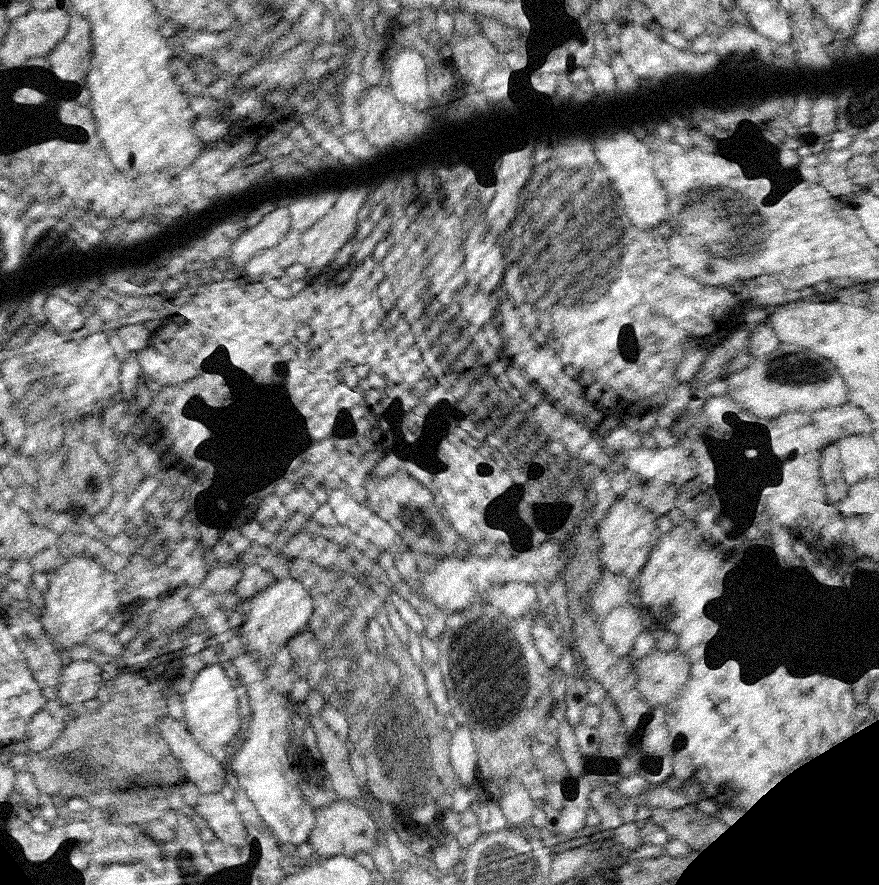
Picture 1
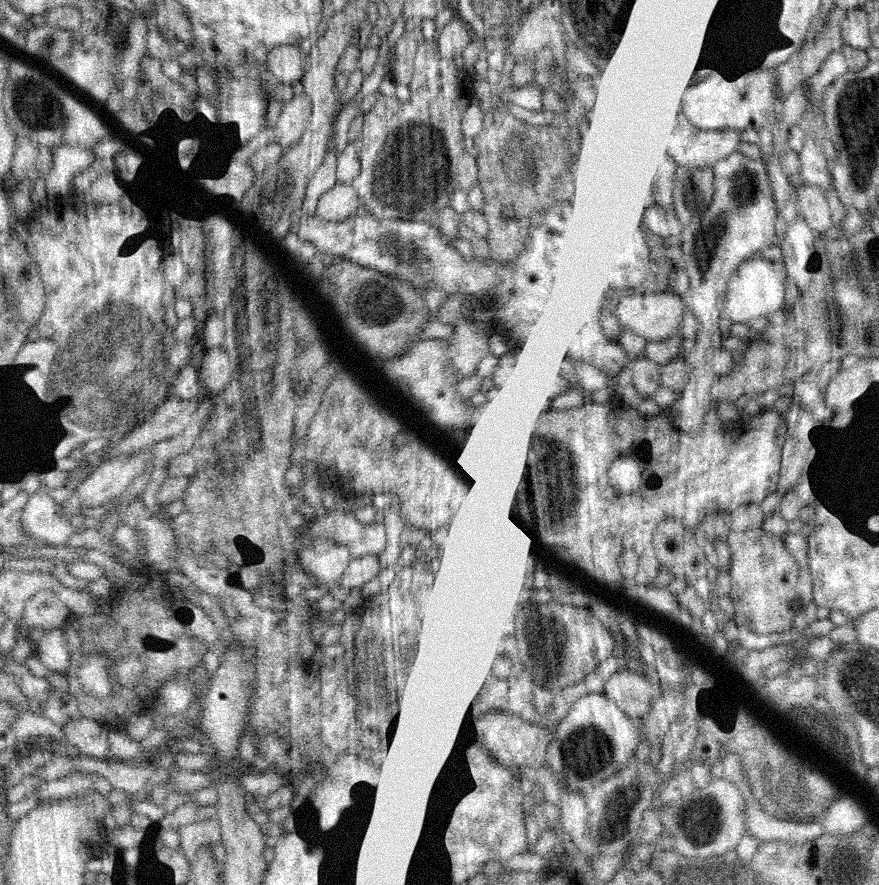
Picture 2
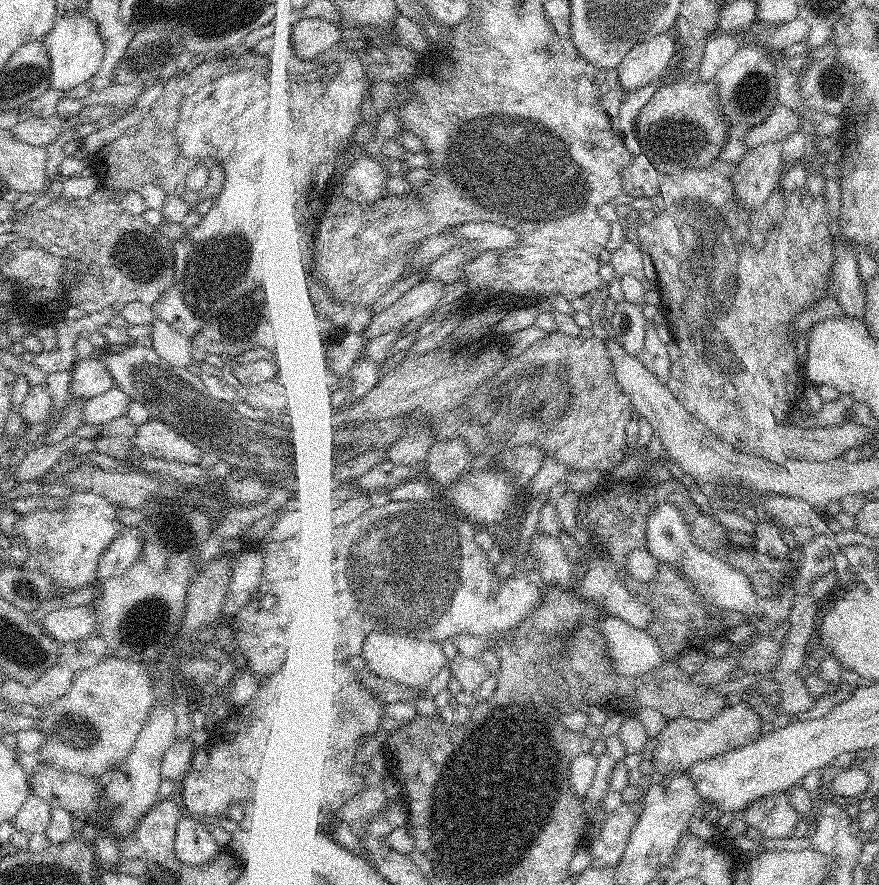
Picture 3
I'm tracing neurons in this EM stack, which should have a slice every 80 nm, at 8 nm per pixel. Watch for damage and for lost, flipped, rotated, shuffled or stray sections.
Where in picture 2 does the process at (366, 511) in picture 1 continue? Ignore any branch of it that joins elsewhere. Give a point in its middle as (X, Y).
(469, 348)

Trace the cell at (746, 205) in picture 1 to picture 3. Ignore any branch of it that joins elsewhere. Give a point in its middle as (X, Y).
(258, 752)

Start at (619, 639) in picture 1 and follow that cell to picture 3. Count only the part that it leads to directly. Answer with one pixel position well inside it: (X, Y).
(91, 378)

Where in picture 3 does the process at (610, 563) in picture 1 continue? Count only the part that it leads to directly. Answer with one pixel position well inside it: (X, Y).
(160, 439)

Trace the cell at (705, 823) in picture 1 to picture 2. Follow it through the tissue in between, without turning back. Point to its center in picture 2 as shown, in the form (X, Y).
(246, 446)

